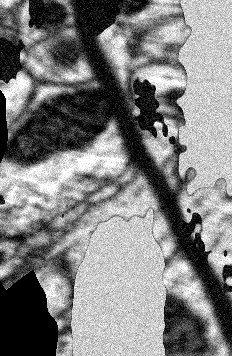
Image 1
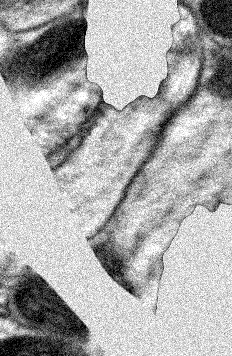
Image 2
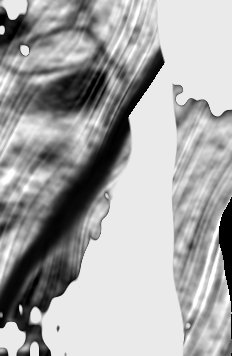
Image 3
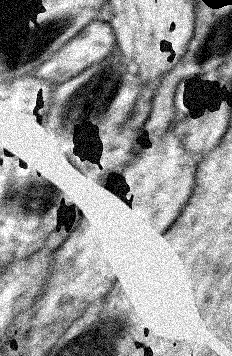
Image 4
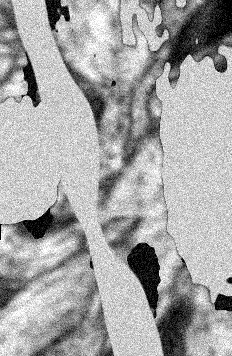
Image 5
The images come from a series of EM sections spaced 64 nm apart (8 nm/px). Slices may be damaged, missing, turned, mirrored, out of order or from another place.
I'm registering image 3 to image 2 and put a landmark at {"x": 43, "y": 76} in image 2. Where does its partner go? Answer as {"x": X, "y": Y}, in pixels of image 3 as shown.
{"x": 57, "y": 116}

